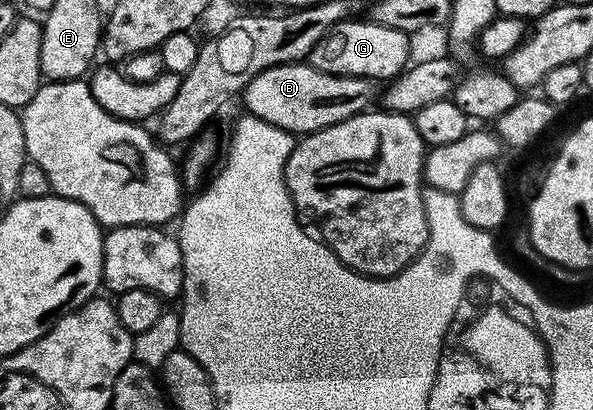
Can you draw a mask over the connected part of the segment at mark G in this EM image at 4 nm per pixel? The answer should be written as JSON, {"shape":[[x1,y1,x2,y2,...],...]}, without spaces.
{"shape":[[353,17,336,23,318,45,314,45,310,62,314,69,331,75,353,75,359,79,391,81,407,68,410,53,409,32,378,25,364,17]]}

